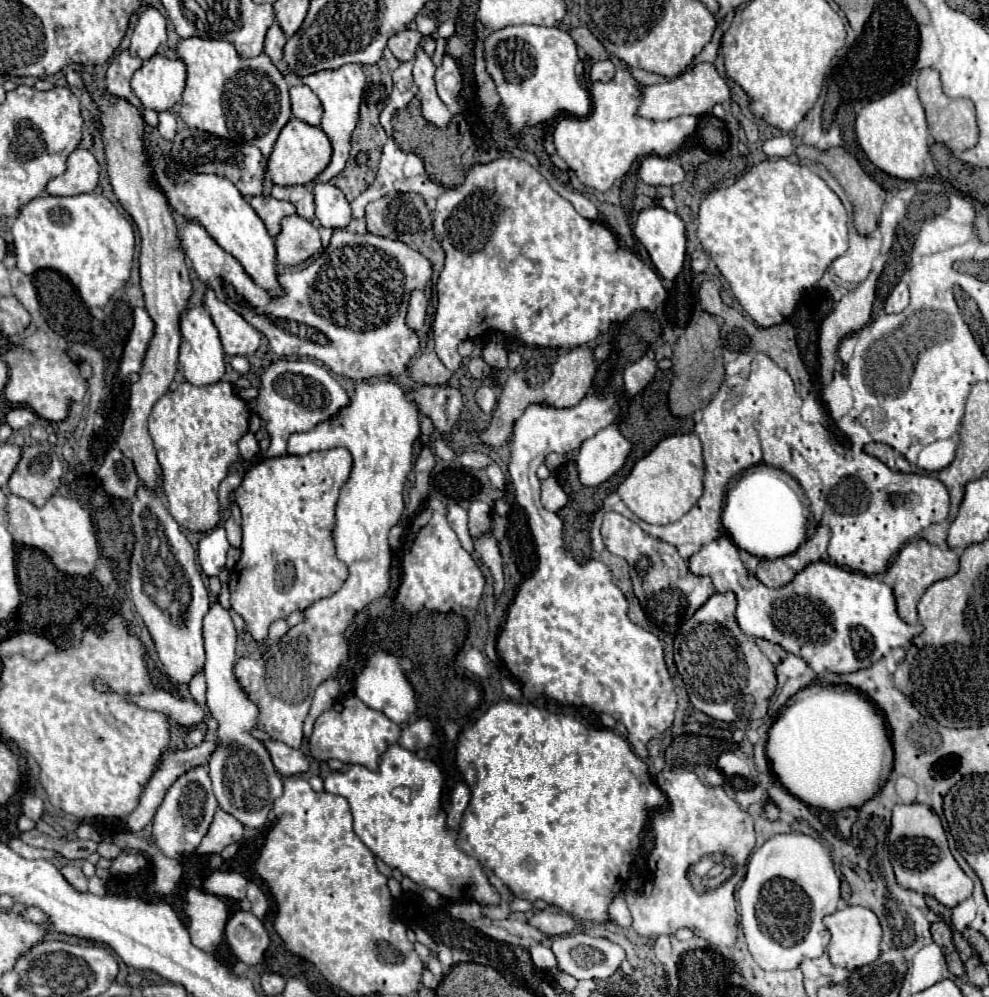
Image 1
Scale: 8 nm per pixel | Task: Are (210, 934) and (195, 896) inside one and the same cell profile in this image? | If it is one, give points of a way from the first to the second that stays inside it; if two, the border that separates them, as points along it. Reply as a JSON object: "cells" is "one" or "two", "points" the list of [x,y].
{"cells":"one","points":[[201,915]]}

